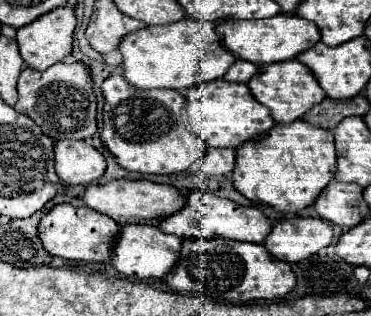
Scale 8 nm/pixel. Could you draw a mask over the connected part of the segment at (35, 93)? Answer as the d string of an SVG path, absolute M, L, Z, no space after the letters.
M58 62L46 70L24 68L18 80L18 112L30 116L54 140L86 140L96 132L96 96L92 76L84 62Z

